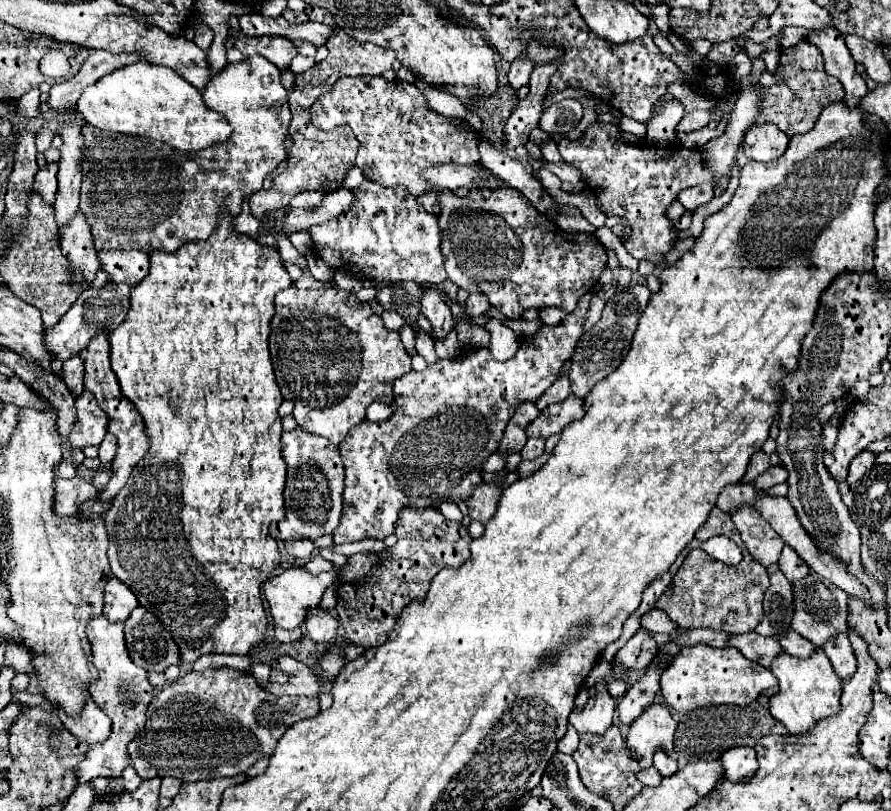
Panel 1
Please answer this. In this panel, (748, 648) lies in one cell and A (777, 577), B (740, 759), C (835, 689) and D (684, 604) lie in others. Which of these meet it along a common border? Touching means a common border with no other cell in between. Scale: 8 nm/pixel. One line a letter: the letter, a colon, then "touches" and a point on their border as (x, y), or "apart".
A: touches (765, 635)
B: apart
C: touches (773, 659)
D: touches (744, 633)

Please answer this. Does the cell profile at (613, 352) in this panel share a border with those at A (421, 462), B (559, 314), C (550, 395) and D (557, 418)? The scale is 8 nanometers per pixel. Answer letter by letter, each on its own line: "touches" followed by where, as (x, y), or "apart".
A: touches (575, 345)
B: apart
C: touches (570, 383)
D: touches (576, 396)

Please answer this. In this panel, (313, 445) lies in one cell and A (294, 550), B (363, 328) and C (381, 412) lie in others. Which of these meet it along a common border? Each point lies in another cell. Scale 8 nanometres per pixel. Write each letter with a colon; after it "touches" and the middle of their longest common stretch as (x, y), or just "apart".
A: touches (299, 538)
B: touches (318, 435)
C: apart

